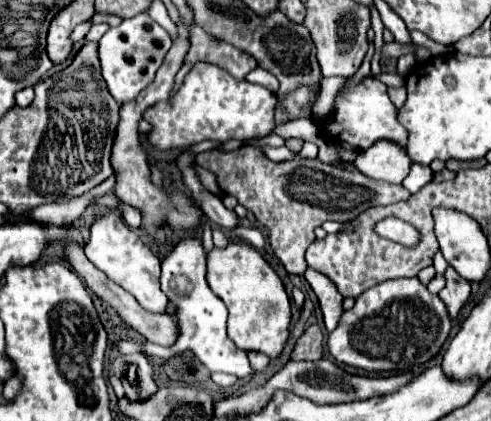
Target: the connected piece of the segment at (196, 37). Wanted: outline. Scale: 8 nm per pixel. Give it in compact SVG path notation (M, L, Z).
M195 24L191 28L191 48L189 48L189 52L185 56L183 68L177 72L175 88L179 88L179 84L183 82L183 76L189 72L189 68L197 60L217 64L217 66L229 70L235 78L245 78L253 68L257 68L257 62L255 62L255 58L251 54L245 54L245 52L237 50L235 46L231 46L231 44L203 32L203 28Z

